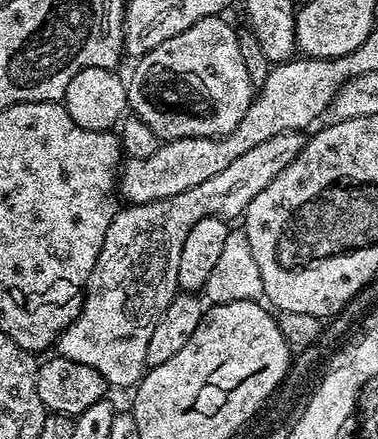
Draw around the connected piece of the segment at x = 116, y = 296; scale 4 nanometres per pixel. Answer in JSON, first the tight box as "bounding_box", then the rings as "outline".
{"bounding_box":[57,131,305,388],"outline":[[[286,131],[269,141],[261,141],[249,153],[237,157],[221,173],[161,201],[127,205],[116,210],[105,233],[101,253],[87,282],[83,309],[57,340],[58,354],[69,361],[81,361],[97,369],[112,388],[134,388],[148,370],[145,349],[157,321],[179,291],[177,265],[189,229],[205,217],[217,216],[228,221],[242,216],[243,210],[301,153],[305,139],[298,131]]]}

